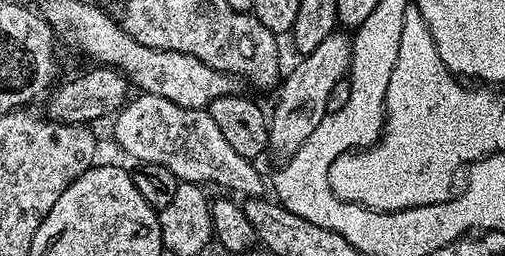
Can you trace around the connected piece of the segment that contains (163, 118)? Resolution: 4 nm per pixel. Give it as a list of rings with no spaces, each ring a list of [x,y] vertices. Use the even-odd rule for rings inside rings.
[[[147,94],[137,97],[137,100],[129,99],[114,116],[116,144],[126,155],[133,156],[133,161],[166,166],[170,174],[185,184],[217,184],[220,188],[241,192],[244,198],[265,195],[264,180],[255,168],[257,165],[231,148],[208,111],[178,106],[166,98]]]

